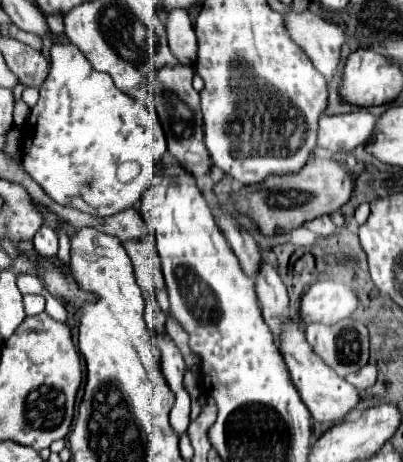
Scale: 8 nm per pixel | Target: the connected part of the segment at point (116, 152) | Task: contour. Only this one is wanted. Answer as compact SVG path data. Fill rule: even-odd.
M75 45L51 47L51 73L39 93L41 97L31 109L23 131L23 167L31 179L37 181L55 203L99 219L135 207L145 185L155 177L161 155L167 151L165 133L155 111L123 95L109 75L95 73Z

